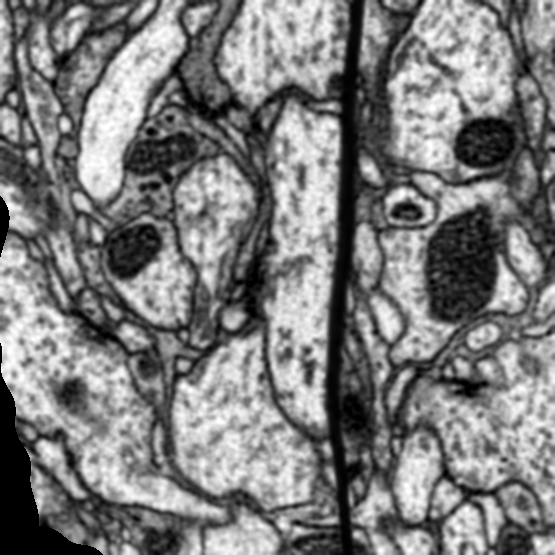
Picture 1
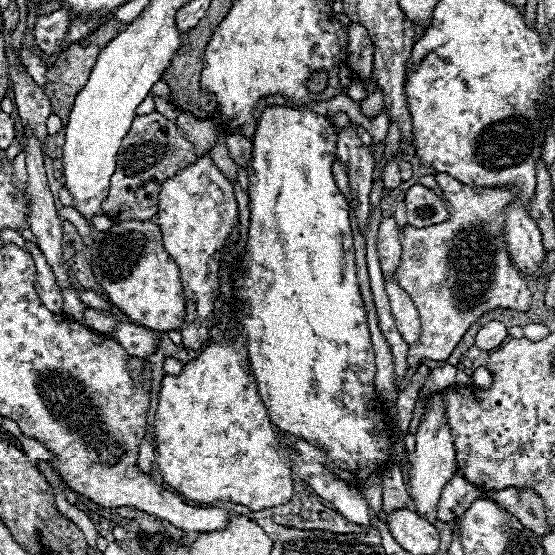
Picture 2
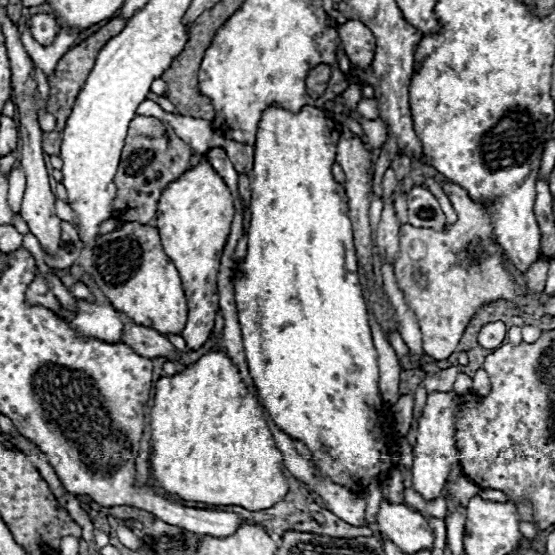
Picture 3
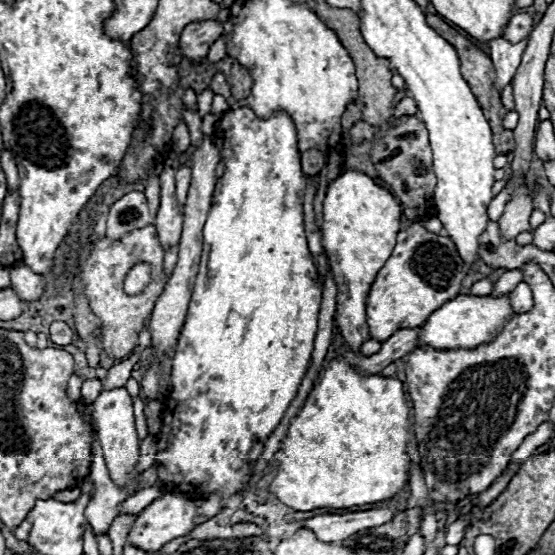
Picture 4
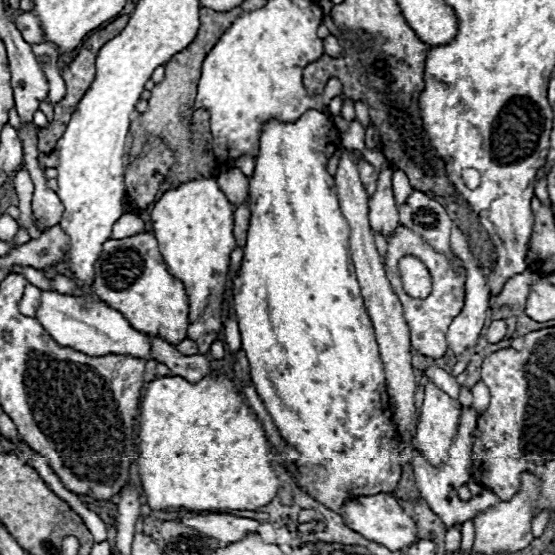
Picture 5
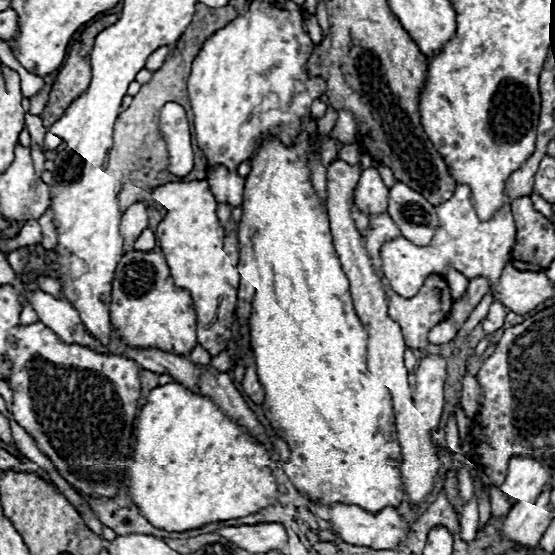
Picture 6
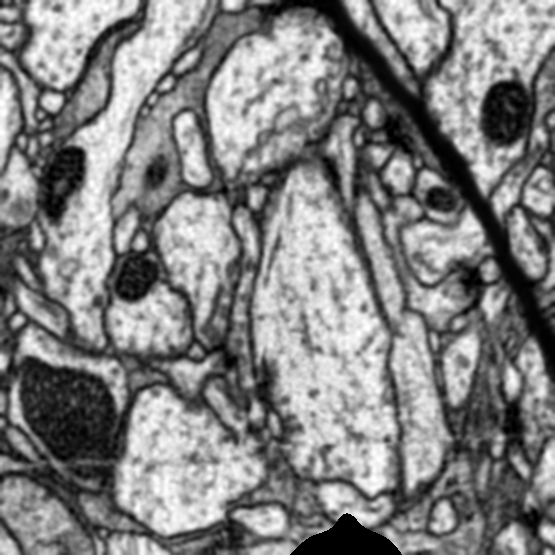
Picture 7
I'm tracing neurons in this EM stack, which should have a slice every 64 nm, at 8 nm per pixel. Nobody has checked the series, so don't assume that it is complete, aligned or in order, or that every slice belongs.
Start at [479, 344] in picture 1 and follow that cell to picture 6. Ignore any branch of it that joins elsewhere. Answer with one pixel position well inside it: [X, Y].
[495, 319]

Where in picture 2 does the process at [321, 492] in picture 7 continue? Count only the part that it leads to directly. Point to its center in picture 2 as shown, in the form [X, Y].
[412, 531]

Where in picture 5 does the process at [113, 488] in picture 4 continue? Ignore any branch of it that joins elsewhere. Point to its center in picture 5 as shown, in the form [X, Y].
[440, 485]

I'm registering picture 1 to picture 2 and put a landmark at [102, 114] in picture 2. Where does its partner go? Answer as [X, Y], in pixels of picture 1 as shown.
[114, 114]

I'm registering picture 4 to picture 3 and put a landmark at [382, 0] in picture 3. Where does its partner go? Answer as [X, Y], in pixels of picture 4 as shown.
[172, 0]

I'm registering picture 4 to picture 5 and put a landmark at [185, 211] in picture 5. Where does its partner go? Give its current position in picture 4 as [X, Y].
[369, 211]

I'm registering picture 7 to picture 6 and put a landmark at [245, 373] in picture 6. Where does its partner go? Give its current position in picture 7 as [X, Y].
[241, 371]

